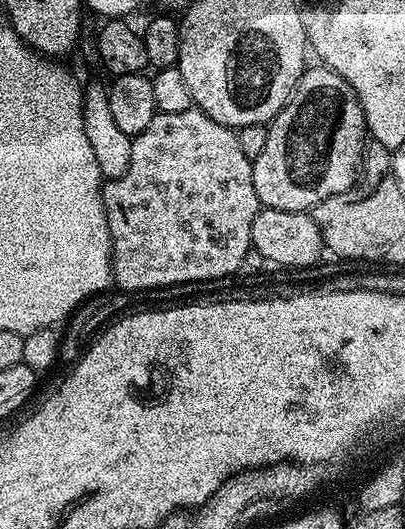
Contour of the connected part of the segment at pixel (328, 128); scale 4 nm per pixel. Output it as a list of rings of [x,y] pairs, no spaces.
[[[325,66],[307,67],[294,93],[268,125],[268,142],[252,163],[261,207],[304,212],[324,198],[355,187],[366,154],[366,115],[358,95],[340,74]]]

